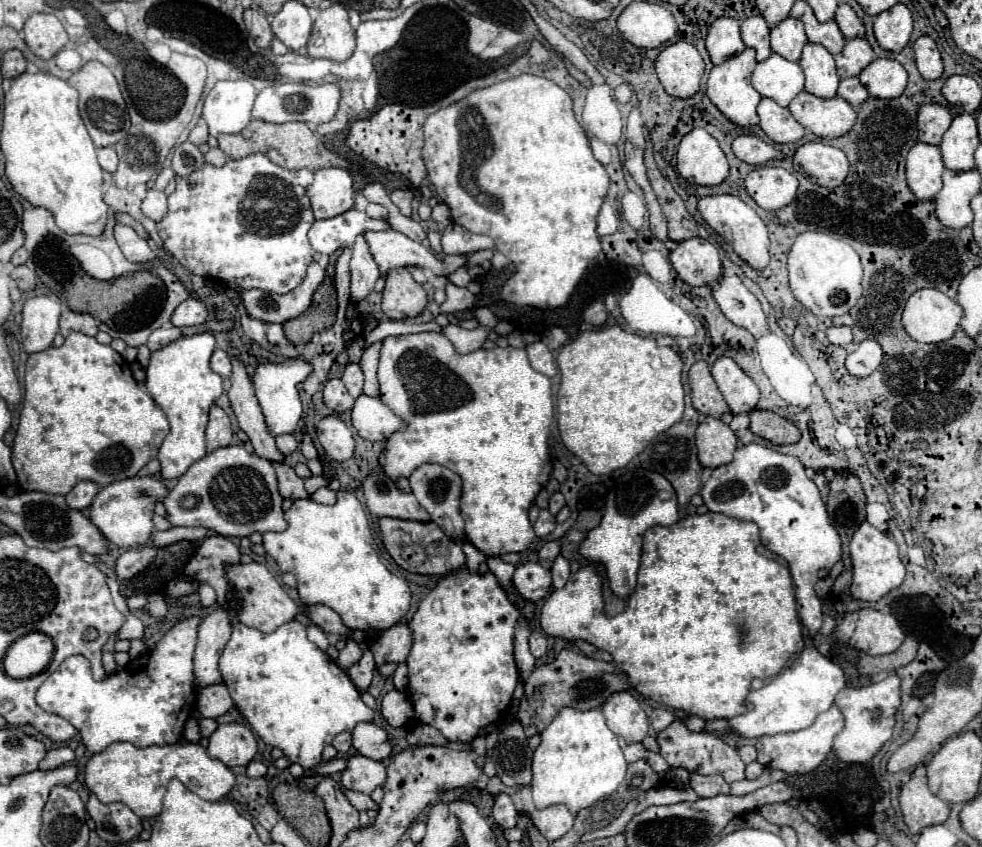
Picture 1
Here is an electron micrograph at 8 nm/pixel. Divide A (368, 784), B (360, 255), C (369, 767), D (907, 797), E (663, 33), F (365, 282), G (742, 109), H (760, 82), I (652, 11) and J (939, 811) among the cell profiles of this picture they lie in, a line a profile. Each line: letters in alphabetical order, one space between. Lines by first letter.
A C
B F
D J
E I
G
H

